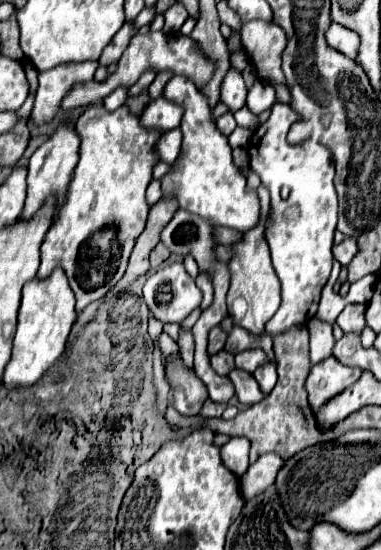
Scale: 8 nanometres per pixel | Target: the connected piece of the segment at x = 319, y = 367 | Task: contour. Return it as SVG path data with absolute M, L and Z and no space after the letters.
M333 356L315 364L311 368L311 374L305 384L313 412L317 414L323 408L323 404L327 404L327 400L335 398L339 392L343 392L351 384L355 384L361 374L363 374L361 368L343 366Z

